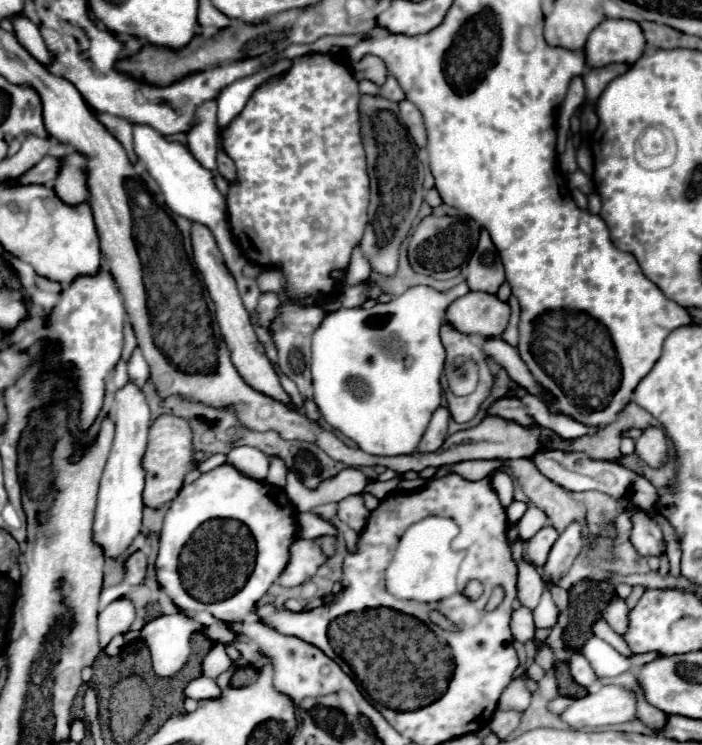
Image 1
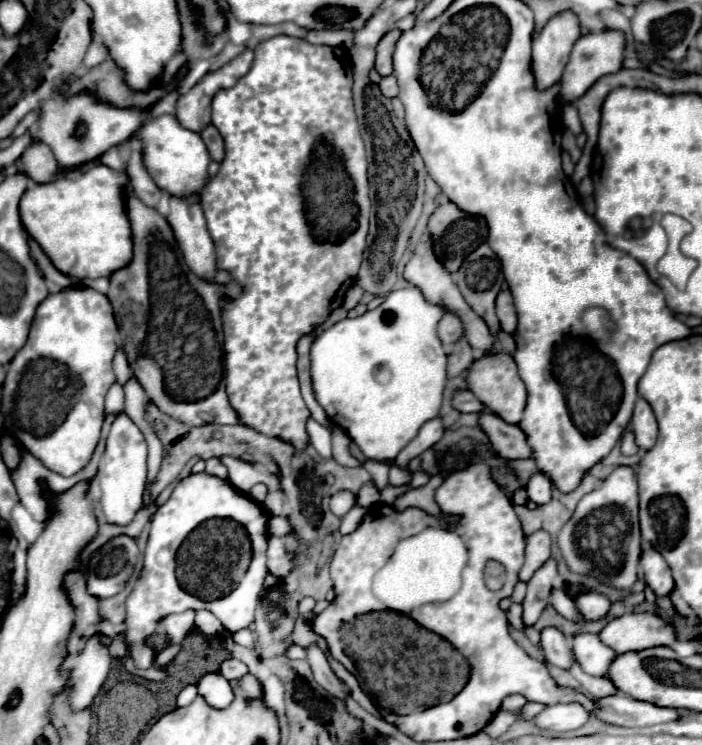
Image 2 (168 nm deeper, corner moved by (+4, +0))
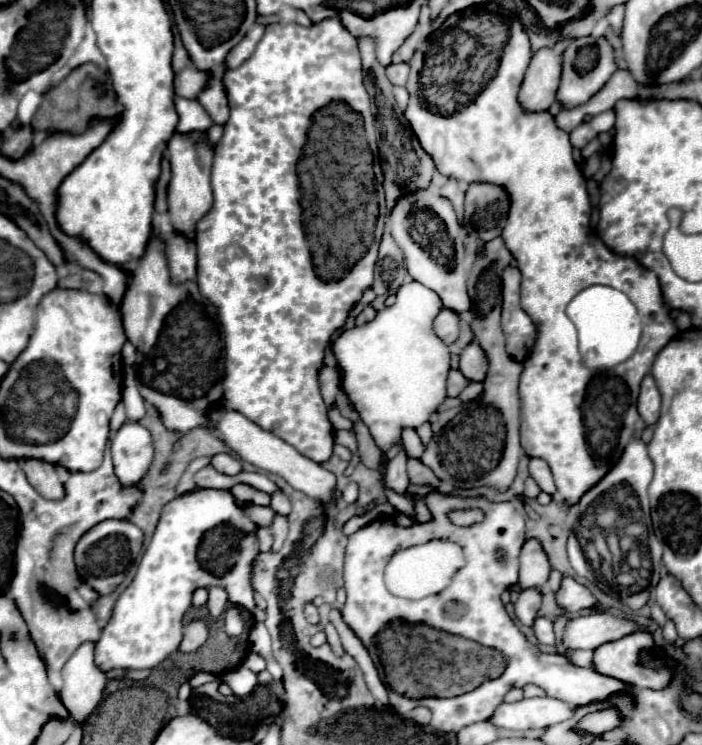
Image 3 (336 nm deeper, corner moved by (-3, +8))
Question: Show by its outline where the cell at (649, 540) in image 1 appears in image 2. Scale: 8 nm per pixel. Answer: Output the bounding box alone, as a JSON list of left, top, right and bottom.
[640,548,674,598]

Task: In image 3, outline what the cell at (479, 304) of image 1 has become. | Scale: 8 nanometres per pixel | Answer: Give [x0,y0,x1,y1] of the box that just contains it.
[435,310,459,344]

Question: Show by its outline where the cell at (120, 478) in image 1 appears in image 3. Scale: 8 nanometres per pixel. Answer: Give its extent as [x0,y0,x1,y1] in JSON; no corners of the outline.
[111,422,153,488]

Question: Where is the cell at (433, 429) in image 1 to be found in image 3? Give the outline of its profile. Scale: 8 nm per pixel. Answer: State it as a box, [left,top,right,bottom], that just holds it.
[383,450,409,494]

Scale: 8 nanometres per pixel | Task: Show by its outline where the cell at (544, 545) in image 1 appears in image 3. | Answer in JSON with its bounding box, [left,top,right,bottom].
[519,538,553,588]

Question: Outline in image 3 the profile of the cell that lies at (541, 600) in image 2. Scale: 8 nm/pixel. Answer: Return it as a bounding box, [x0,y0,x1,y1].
[515,588,543,626]

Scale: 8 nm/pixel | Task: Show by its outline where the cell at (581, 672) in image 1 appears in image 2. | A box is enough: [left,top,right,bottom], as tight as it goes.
[540,628,574,668]

